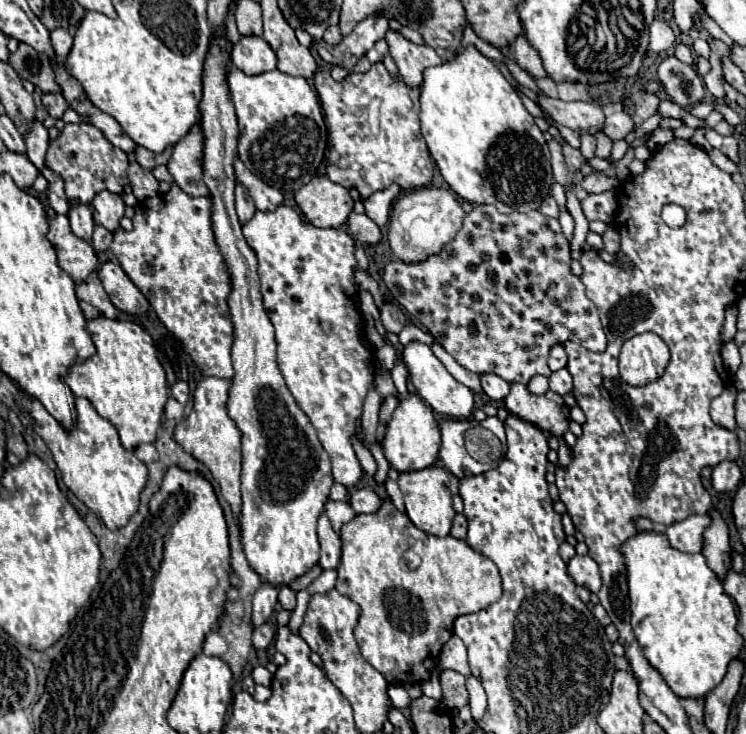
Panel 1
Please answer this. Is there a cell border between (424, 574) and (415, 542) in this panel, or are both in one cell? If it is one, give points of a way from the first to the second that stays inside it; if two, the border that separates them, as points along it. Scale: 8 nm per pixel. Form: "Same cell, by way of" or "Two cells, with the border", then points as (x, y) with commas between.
Same cell, by way of (426, 562)

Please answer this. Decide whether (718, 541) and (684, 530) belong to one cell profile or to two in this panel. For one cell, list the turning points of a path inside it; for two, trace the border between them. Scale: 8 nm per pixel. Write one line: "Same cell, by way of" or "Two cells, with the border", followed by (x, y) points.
Two cells, with the border (701, 552), (703, 547), (703, 532), (710, 526), (711, 523), (711, 517), (709, 514)

